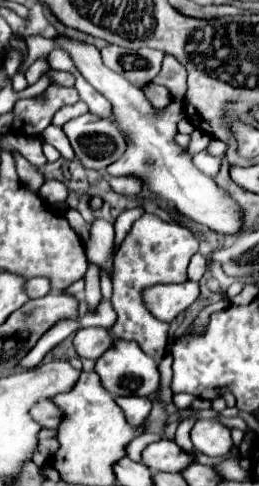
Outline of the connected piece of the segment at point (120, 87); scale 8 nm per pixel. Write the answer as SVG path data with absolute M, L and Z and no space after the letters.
M32 35L25 37L25 40L29 54L27 60L20 67L24 74L35 58L45 56L47 52L51 52L55 48L67 48L67 54L71 56L71 60L75 60L75 68L79 68L79 74L85 76L85 80L113 104L113 116L115 116L119 128L131 136L131 144L127 146L121 160L117 160L115 164L111 164L107 168L107 172L111 176L125 176L125 174L141 176L145 180L145 188L149 192L153 192L155 196L159 196L163 200L173 202L175 208L181 214L189 216L191 220L213 228L217 234L229 234L231 236L231 234L239 232L241 214L239 214L237 204L229 198L229 194L225 190L221 190L213 182L213 178L201 174L191 164L191 156L185 154L183 148L179 148L173 140L177 134L177 122L181 118L185 118L185 110L183 110L181 102L179 104L171 102L165 110L151 108L143 90L129 84L123 76L105 68L105 64L101 62L99 50L89 42L81 42L81 40L75 40L69 36L47 39Z

